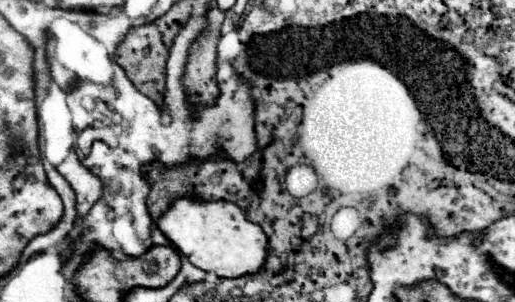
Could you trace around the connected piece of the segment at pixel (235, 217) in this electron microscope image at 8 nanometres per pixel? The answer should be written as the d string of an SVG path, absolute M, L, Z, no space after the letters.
M177 199L157 221L167 239L199 269L217 277L243 277L259 273L267 261L269 239L261 225L251 223L245 213L229 201L203 203L197 199Z

